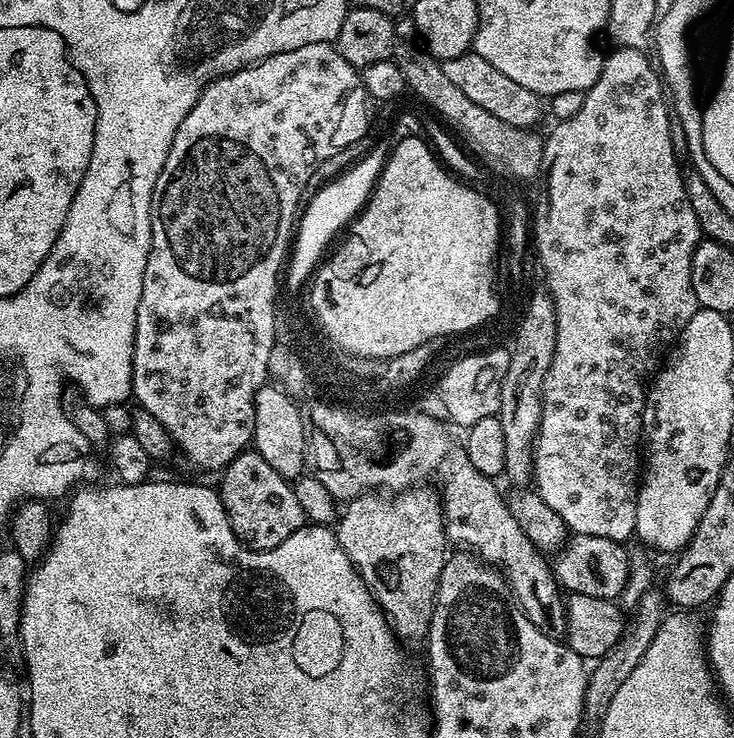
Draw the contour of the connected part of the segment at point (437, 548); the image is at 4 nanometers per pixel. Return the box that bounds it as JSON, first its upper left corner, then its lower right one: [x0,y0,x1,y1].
[335,486,446,641]

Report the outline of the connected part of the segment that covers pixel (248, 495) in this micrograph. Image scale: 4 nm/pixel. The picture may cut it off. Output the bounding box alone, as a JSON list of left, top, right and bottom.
[218,450,306,552]

